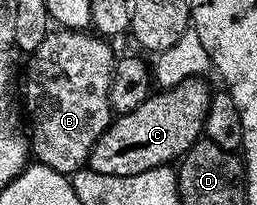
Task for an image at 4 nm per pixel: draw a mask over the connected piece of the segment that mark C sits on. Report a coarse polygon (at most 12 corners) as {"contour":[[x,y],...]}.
{"contour":[[200,76],[154,92],[91,147],[99,175],[176,162],[202,136]]}

